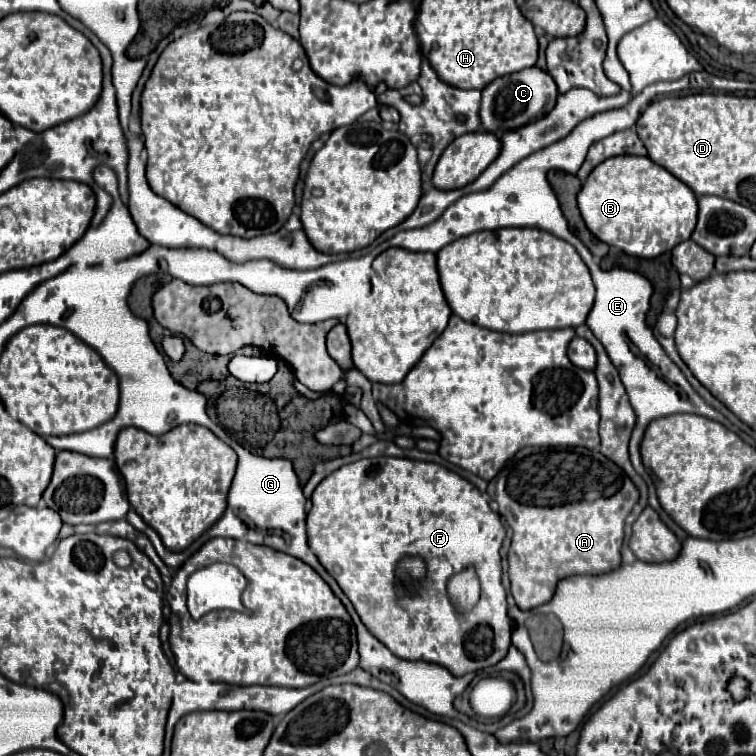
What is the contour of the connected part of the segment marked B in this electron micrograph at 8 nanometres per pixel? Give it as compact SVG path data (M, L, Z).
M618 155L600 163L578 193L588 229L604 243L628 255L652 259L690 239L698 217L698 199L680 179L648 157Z

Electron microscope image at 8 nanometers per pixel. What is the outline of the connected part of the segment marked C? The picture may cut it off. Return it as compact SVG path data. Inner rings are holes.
M538 67L522 69L520 73L510 73L508 77L498 77L496 81L492 81L492 85L486 85L482 89L482 105L480 105L482 129L502 135L508 129L518 129L526 123L532 123L556 105L556 97L558 89L554 79Z

